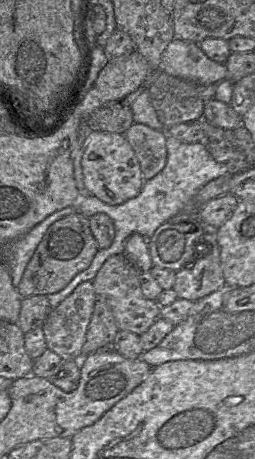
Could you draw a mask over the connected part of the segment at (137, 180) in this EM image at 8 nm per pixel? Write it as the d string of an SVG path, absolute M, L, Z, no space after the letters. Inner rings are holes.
M91 131L85 139L81 158L85 192L109 205L135 198L145 182L140 164L124 134Z

